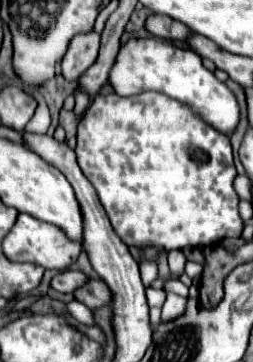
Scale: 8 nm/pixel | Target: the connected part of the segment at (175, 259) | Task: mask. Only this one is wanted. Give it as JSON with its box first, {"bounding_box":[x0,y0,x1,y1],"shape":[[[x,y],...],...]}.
{"bounding_box":[168,251,186,277],"shape":[[[170,251],[168,253],[168,265],[170,265],[170,271],[180,277],[184,273],[184,263],[186,263],[186,257],[180,253],[180,251]]]}

